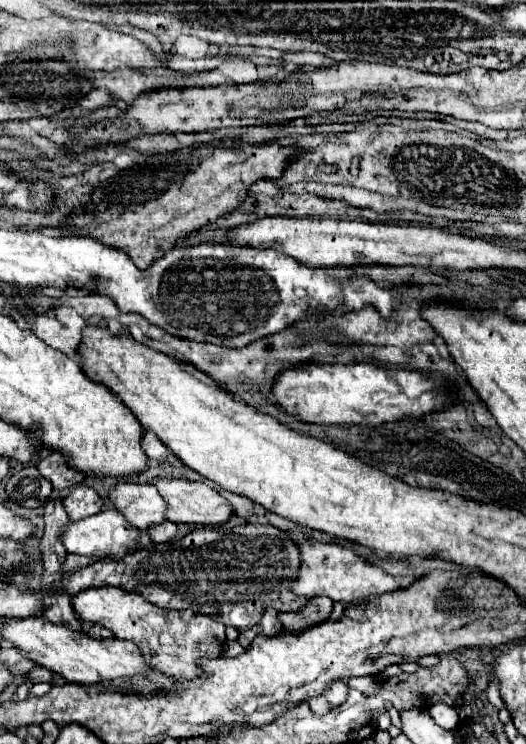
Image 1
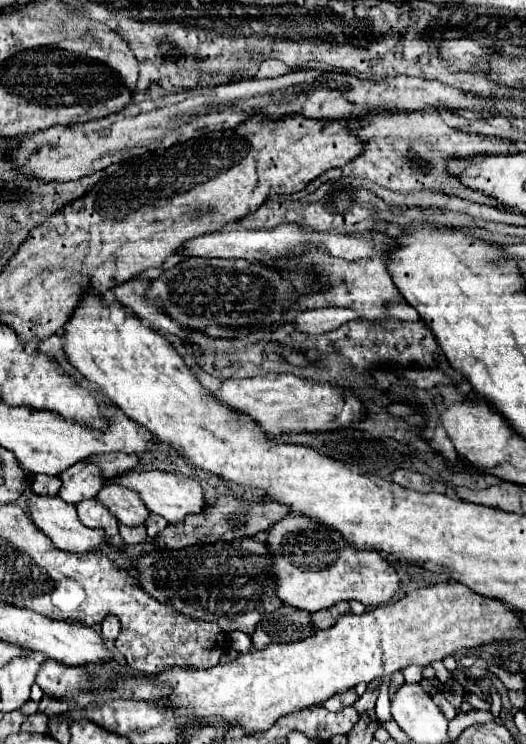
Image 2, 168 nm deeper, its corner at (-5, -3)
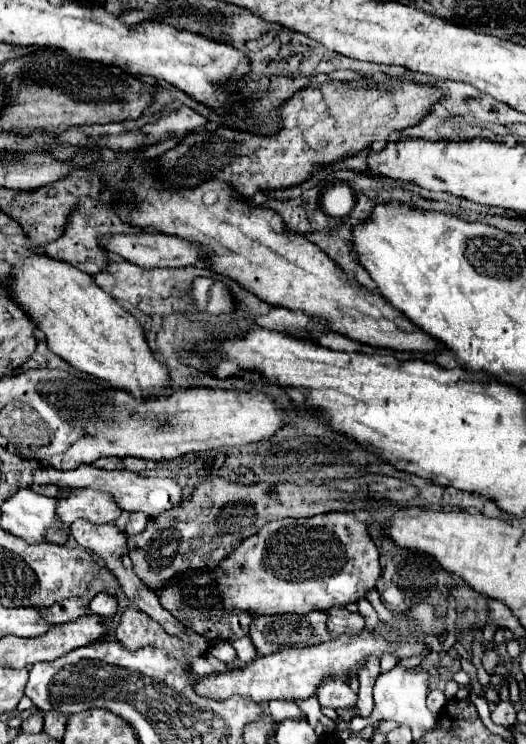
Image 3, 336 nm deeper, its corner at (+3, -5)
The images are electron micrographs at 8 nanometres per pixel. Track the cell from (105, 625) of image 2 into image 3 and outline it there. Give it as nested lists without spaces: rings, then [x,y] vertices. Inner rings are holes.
[[[97,594],[97,596],[91,600],[91,604],[89,604],[89,610],[91,610],[95,616],[101,616],[101,618],[107,622],[109,630],[113,630],[113,626],[115,626],[113,616],[115,616],[117,608],[119,608],[119,606],[117,606],[117,598],[107,596],[107,594]]]

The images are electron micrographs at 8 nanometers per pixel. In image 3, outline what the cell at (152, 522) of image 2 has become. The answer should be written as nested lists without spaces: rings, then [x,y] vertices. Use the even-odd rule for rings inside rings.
[[[131,514],[131,518],[129,518],[129,524],[127,524],[127,534],[131,536],[131,534],[141,534],[143,530],[145,530],[145,526],[147,526],[147,522],[149,522],[149,518],[145,516],[145,514]]]

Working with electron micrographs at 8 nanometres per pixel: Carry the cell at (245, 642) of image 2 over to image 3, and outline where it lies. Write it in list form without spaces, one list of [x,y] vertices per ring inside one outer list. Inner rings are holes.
[[[245,636],[245,638],[239,638],[239,640],[233,640],[231,646],[235,648],[237,658],[239,658],[243,664],[249,664],[249,662],[257,656],[257,652],[255,652],[255,648],[253,648],[253,644],[251,644],[251,640],[249,640],[247,636]]]

